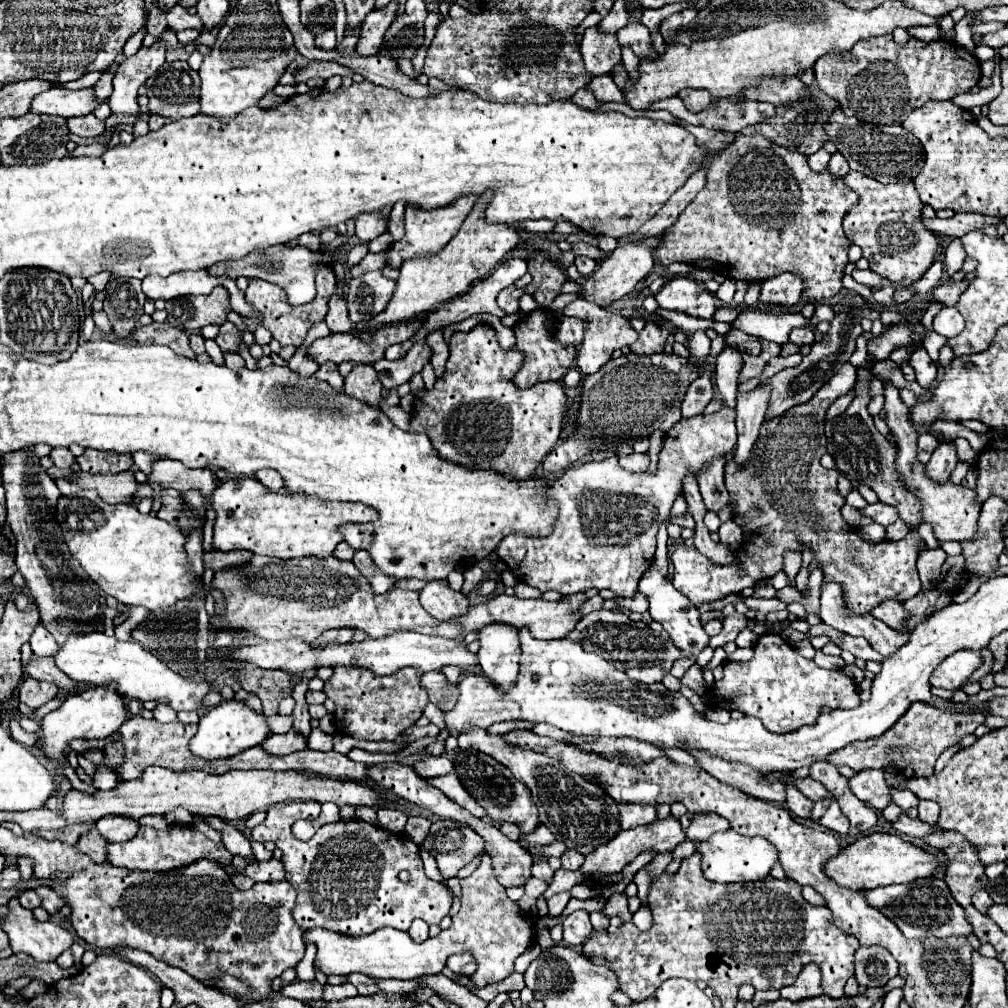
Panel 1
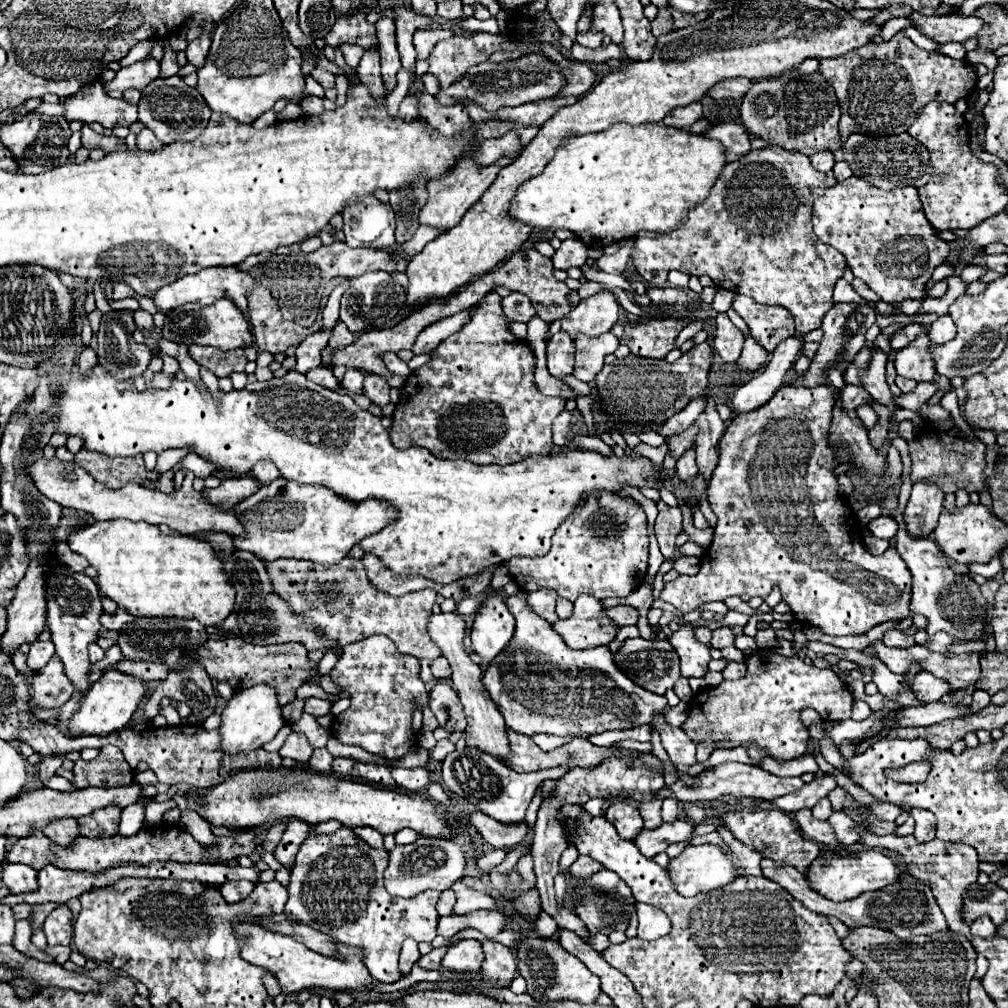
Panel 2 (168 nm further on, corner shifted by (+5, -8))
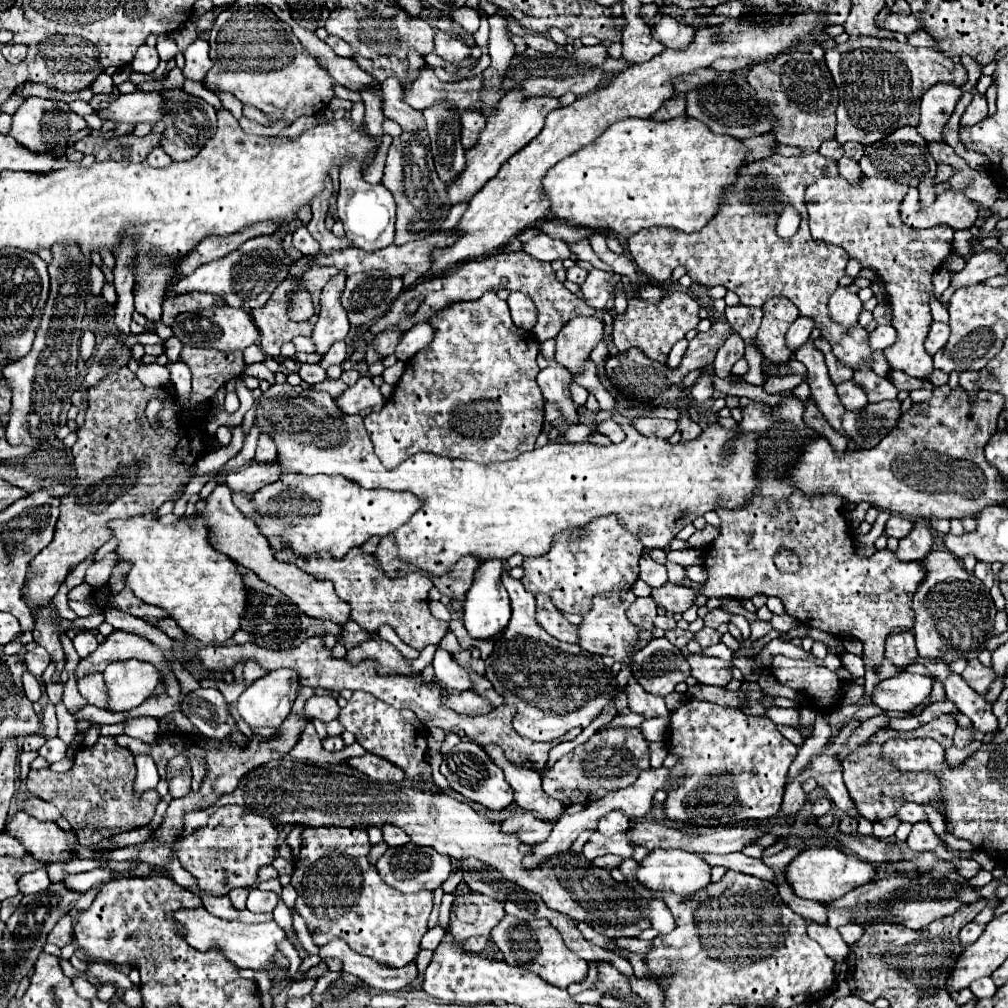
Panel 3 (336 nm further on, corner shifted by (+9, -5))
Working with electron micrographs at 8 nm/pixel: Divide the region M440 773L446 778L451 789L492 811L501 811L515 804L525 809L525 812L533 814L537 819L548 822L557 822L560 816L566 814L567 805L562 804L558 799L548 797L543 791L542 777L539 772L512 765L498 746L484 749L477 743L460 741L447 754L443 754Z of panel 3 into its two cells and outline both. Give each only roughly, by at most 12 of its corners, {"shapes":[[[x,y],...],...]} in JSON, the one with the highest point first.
{"shapes":[[[477,743],[443,754],[451,789],[483,808],[515,804],[503,770]],[[498,746],[485,750],[503,770],[515,805],[557,822],[567,805],[548,797],[539,772],[512,765]]]}

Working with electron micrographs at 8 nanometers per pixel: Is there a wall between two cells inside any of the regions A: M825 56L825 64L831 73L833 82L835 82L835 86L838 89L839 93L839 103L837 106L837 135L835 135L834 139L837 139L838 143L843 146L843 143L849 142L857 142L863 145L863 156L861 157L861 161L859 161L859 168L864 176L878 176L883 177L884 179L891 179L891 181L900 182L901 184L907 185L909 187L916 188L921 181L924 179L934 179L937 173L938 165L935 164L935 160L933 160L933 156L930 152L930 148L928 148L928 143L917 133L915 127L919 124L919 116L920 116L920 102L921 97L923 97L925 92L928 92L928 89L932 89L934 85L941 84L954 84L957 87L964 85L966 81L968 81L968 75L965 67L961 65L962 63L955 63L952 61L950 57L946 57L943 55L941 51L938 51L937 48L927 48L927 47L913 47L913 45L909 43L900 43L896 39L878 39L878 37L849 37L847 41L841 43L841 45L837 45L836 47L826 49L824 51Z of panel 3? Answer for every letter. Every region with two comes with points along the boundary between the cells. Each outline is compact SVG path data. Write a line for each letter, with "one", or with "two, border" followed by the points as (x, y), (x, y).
A: two, border (914, 127), (911, 125), (901, 126), (883, 139), (864, 146)

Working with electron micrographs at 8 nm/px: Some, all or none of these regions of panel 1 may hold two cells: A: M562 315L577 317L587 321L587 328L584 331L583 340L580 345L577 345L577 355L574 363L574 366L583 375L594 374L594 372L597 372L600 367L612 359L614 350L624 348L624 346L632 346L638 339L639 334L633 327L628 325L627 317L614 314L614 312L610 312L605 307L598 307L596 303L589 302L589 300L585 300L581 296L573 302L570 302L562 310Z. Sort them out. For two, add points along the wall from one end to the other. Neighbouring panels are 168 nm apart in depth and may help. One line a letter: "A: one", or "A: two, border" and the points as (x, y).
A: one

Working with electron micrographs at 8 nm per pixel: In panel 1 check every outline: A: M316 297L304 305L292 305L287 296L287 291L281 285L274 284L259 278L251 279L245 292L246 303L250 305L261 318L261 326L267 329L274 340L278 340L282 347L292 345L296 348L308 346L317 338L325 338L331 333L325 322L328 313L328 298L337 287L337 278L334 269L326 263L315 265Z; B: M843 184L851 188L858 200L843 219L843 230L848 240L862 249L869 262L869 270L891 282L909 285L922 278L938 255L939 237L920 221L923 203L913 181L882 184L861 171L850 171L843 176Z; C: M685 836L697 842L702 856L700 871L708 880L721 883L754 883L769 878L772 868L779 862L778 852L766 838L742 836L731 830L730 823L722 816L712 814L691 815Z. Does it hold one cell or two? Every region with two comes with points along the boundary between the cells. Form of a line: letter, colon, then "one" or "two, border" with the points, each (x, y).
A: two, border (324, 321), (317, 321), (306, 332), (300, 344), (301, 346)
B: one
C: two, border (730, 829), (713, 833), (707, 839), (697, 843)

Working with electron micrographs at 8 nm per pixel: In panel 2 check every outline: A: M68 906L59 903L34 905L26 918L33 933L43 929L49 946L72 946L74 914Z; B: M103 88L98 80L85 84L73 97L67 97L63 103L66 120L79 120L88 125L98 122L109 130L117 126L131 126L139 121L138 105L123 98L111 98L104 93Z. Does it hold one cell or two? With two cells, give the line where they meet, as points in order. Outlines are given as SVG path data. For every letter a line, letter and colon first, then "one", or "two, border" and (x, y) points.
A: two, border (60, 905), (45, 918), (42, 928)
B: one

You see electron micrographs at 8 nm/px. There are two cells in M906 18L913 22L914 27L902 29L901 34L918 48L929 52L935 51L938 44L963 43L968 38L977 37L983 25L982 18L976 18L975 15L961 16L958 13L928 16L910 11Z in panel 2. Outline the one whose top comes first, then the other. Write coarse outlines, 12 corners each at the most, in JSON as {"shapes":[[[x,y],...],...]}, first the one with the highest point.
{"shapes":[[[958,13],[906,18],[937,44],[977,37],[982,18]],[[914,27],[902,29],[901,34],[909,38],[918,48],[929,52],[938,46],[931,38],[923,36]]]}

